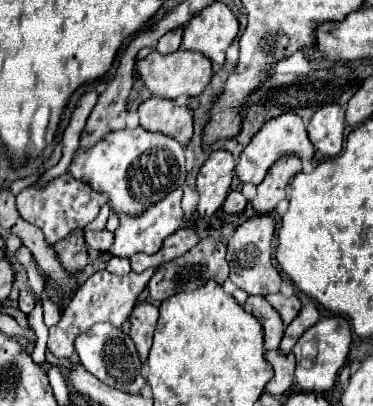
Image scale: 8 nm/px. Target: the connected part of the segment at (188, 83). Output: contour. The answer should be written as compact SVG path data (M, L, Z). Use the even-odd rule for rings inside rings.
M176 50L172 54L160 54L160 52L152 52L146 58L136 62L136 72L142 80L142 84L154 94L154 96L162 96L168 100L174 98L192 98L198 96L210 82L212 78L212 62L208 62L208 58L204 58L204 54L198 52L188 52L188 50Z

